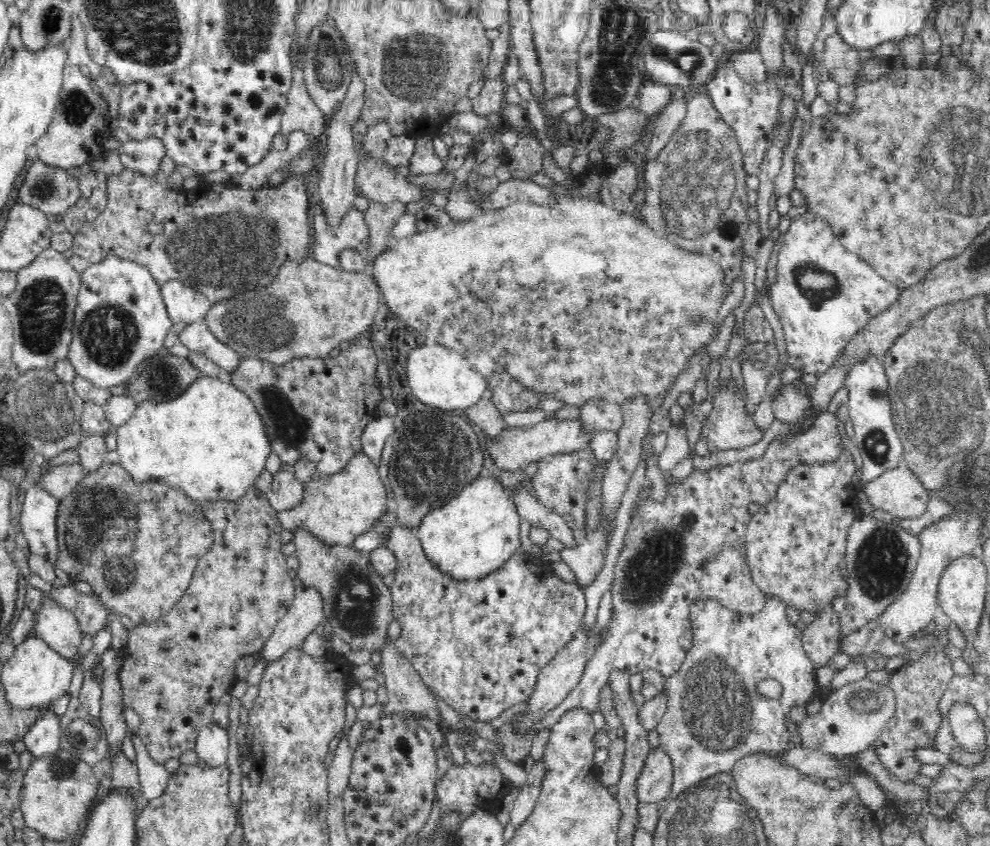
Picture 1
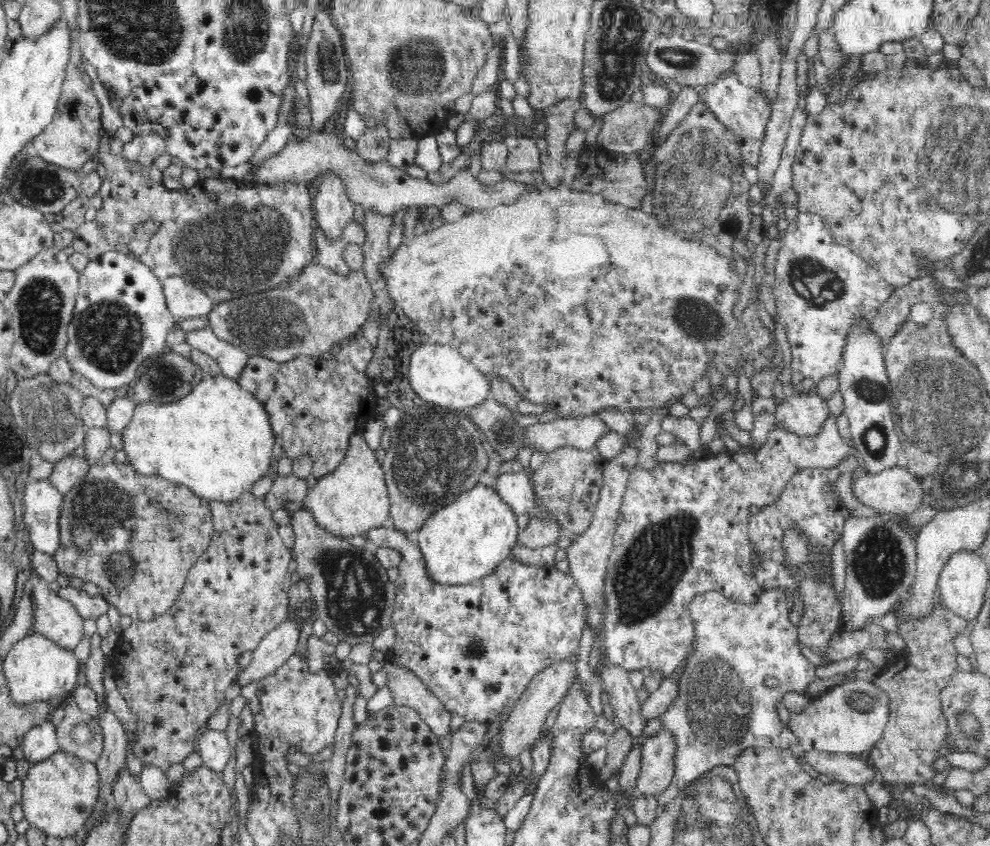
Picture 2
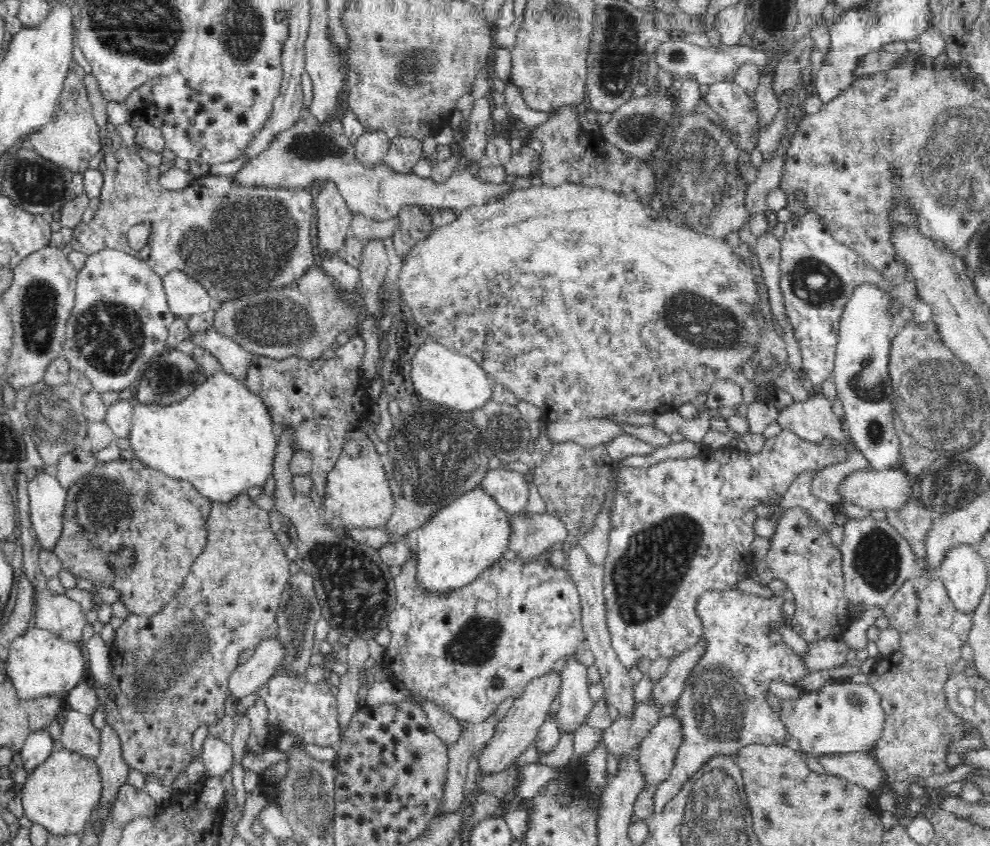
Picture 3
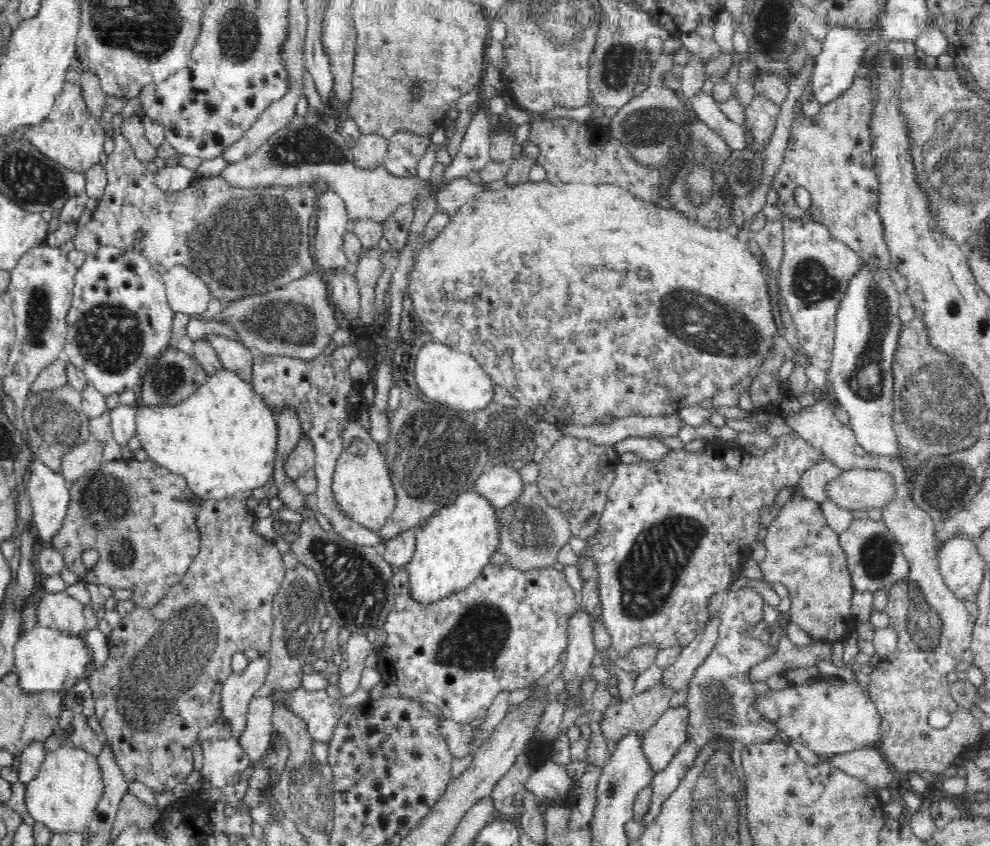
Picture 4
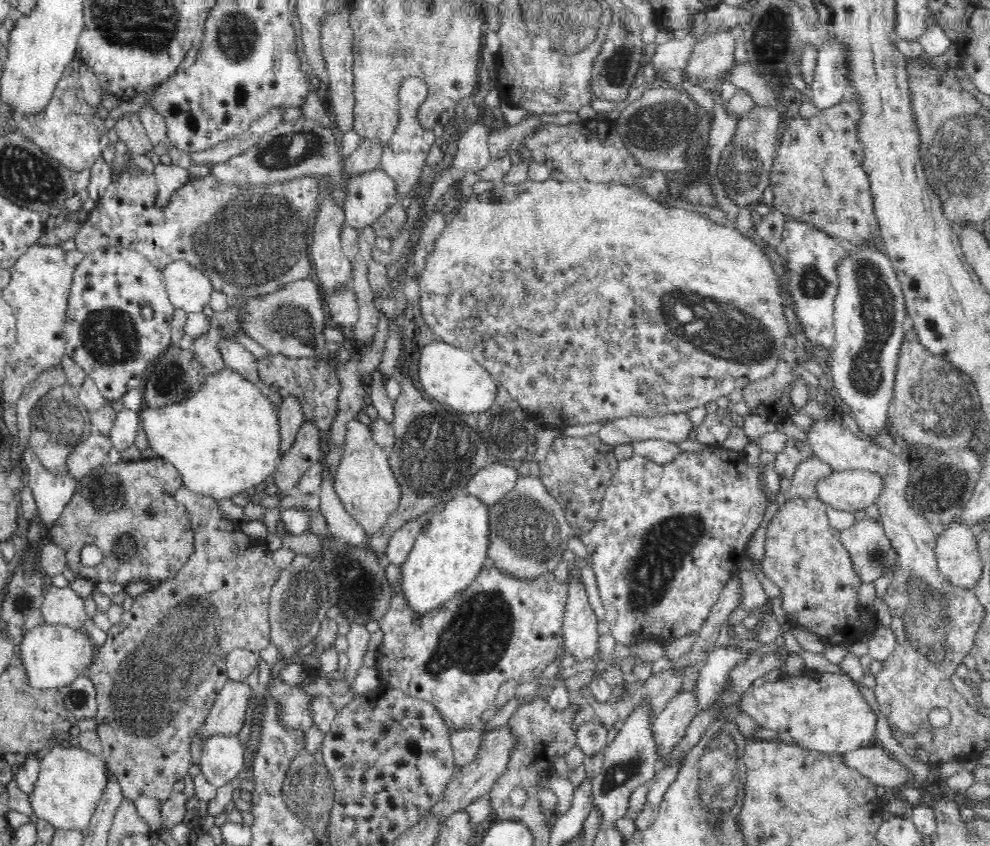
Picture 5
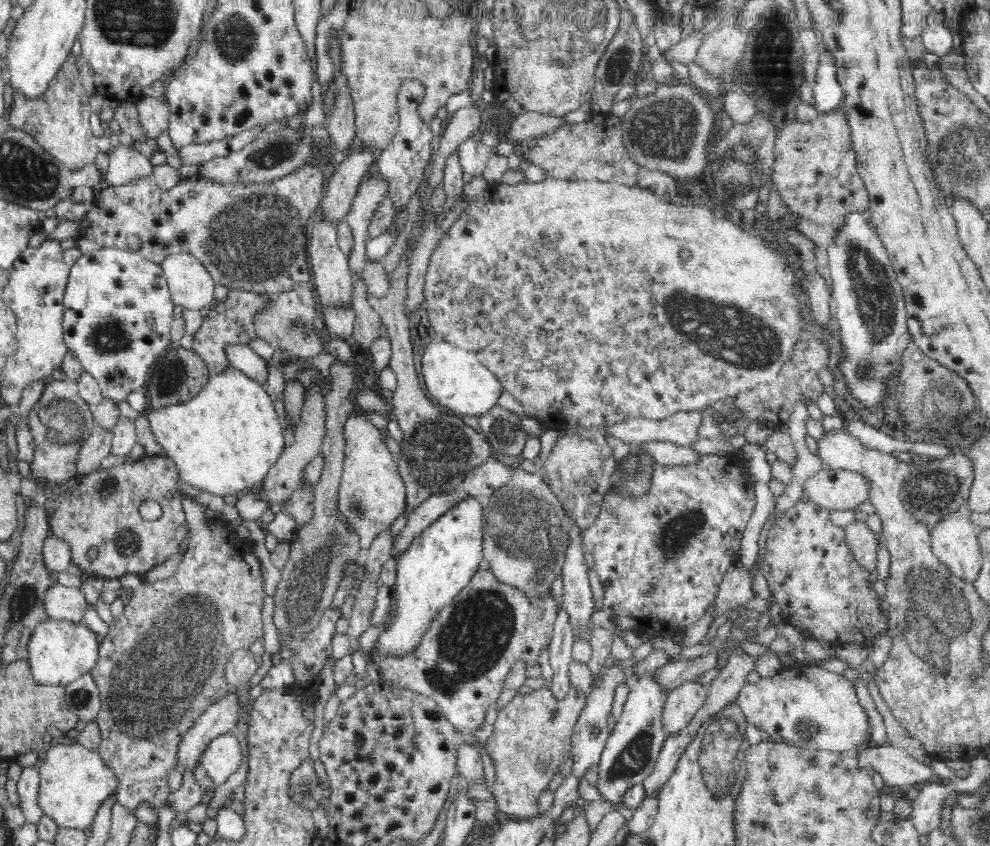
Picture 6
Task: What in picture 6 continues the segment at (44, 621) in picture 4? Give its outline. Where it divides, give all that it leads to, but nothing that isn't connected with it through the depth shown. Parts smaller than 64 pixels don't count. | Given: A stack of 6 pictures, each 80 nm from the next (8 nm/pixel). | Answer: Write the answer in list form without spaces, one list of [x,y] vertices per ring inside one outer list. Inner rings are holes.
[[[55,582],[46,593],[45,606],[50,618],[82,622],[87,603],[81,587],[68,587]]]

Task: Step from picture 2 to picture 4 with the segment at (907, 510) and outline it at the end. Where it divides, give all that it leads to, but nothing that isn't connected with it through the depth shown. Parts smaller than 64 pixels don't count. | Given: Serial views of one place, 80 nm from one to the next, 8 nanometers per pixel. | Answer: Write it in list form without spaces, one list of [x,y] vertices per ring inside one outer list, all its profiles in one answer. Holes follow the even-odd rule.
[[[876,469],[842,471],[824,487],[828,499],[852,512],[882,506],[891,498],[893,490],[891,474]]]

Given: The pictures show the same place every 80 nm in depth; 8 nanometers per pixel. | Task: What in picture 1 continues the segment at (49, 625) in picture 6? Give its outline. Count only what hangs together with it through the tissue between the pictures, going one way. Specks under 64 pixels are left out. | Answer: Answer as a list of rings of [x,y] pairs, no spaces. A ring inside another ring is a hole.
[[[32,635],[16,646],[10,658],[3,662],[1,683],[6,693],[6,699],[13,707],[50,708],[52,702],[70,691],[74,674],[73,659],[55,652],[42,638]]]

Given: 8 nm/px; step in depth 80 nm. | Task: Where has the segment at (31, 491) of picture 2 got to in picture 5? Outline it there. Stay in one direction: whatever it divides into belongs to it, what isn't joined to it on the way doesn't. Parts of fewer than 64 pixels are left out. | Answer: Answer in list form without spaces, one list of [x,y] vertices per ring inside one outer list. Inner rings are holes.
[[[26,446],[22,452],[24,464],[29,474],[28,486],[32,490],[33,498],[38,508],[37,516],[49,530],[63,506],[72,498],[79,480],[70,474],[53,478],[42,465],[39,464],[34,448]]]

